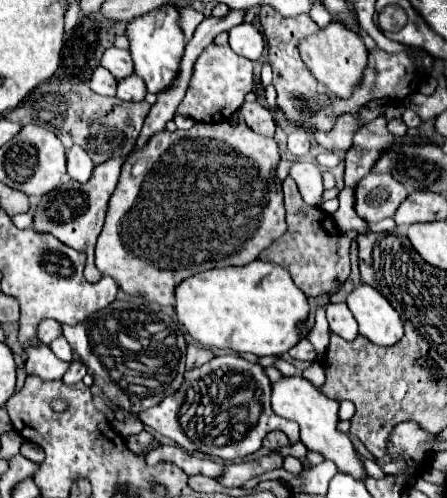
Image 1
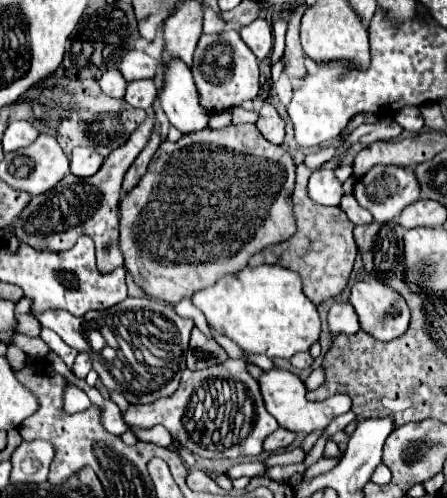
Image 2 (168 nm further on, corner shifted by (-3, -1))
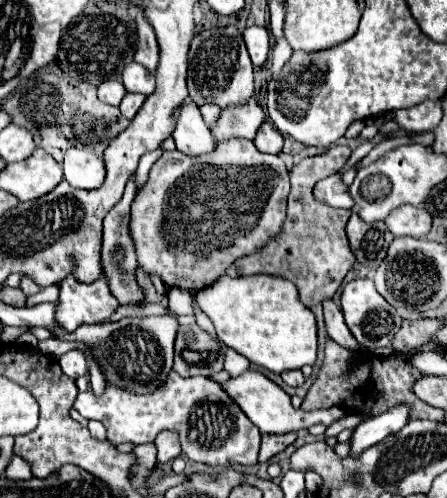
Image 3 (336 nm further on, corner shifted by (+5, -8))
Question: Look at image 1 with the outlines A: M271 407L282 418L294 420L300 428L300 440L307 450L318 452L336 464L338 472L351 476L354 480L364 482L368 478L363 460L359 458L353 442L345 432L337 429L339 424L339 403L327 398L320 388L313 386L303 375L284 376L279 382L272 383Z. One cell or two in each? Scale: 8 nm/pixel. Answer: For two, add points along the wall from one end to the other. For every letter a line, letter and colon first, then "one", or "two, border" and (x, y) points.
A: one

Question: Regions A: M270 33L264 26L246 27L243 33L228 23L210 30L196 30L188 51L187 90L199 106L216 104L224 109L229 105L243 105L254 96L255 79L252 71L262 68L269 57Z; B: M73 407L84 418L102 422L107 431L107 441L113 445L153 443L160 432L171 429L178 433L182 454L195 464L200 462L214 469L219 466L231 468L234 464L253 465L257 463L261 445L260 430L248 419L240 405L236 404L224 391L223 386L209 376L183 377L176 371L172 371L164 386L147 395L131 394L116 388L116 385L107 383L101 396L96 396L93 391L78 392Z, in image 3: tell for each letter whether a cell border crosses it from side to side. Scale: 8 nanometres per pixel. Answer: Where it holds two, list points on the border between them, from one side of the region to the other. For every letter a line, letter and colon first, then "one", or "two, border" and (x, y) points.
A: two, border (242, 33), (241, 36), (254, 69)
B: one

